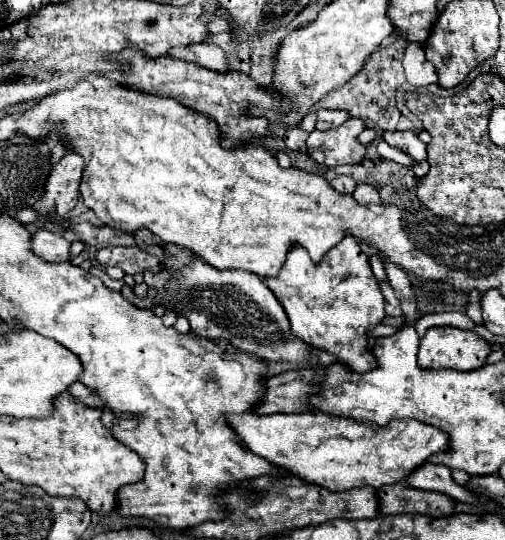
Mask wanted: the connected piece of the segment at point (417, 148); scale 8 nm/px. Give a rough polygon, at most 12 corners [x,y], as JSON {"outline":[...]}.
{"outline":[[387,131],[383,139],[413,161],[427,159],[427,145],[413,131]]}

